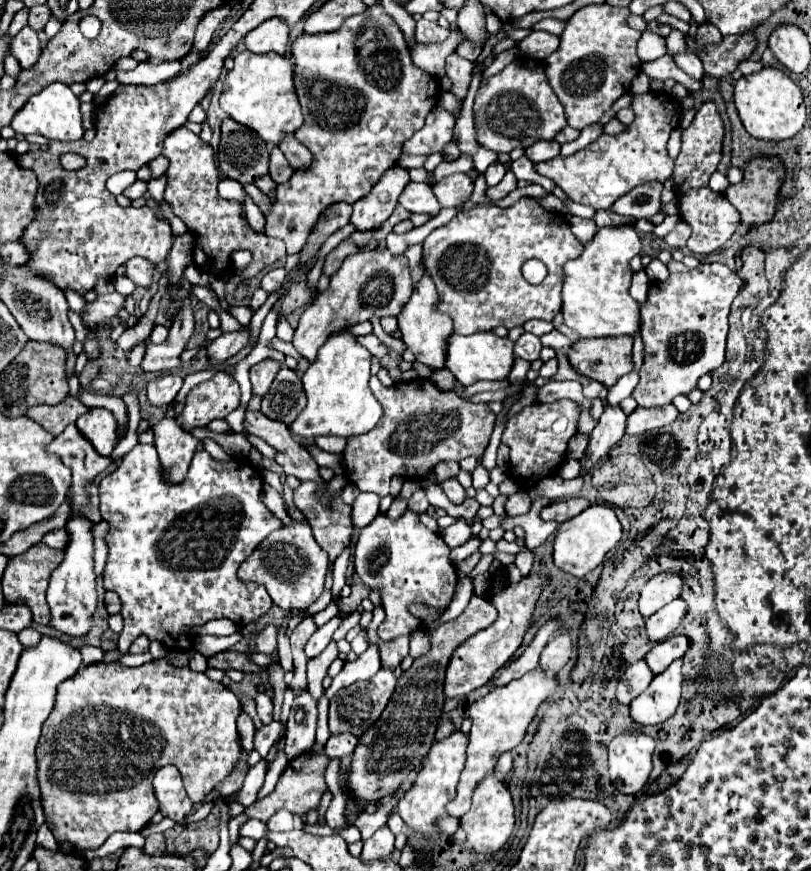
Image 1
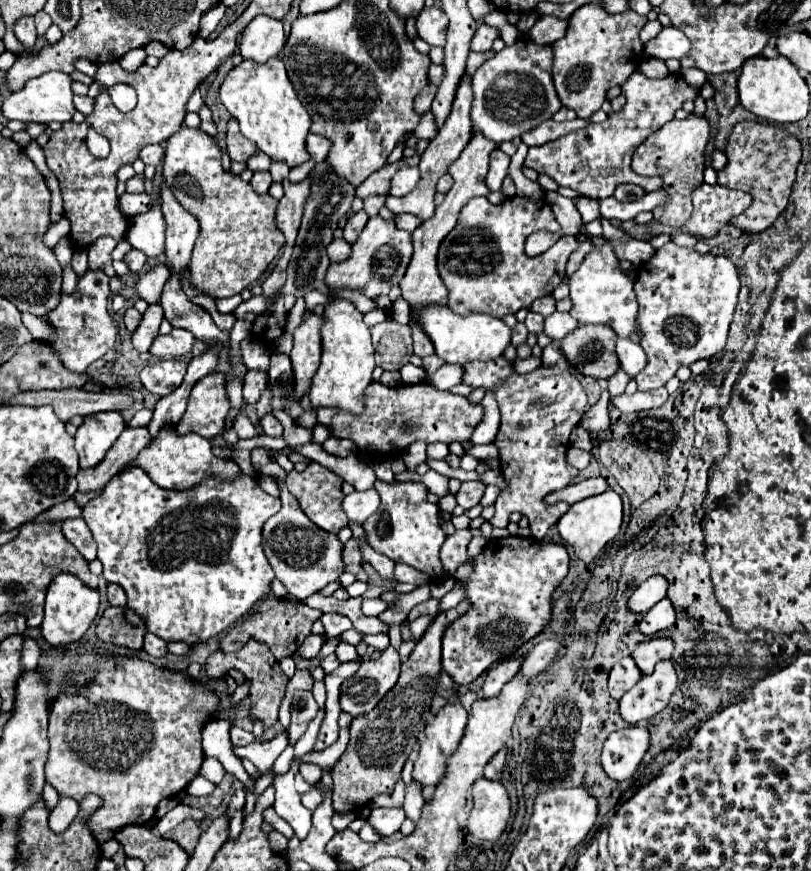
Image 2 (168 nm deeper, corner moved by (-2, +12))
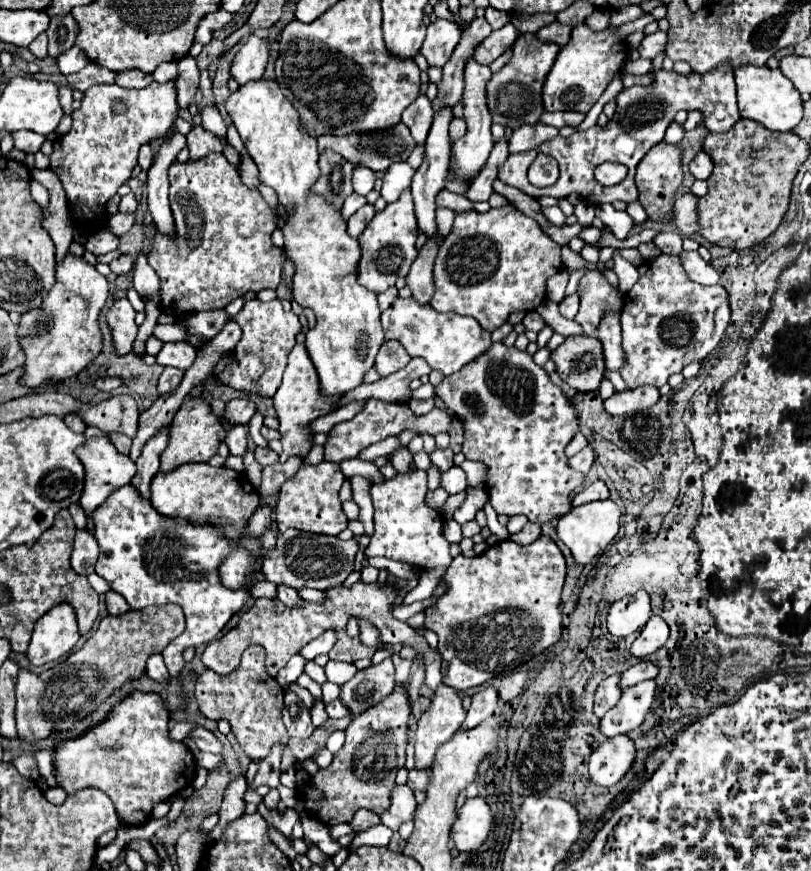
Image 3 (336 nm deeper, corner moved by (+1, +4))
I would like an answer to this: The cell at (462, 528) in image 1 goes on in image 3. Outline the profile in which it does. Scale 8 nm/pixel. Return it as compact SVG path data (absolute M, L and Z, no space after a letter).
M539 536L533 544L529 546L521 546L521 544L515 544L513 540L501 540L497 544L489 546L486 552L475 556L475 558L467 558L463 554L455 556L453 562L449 564L447 572L443 574L441 582L447 586L447 592L437 600L437 604L433 604L431 608L425 610L425 628L433 630L437 636L439 636L439 652L441 652L441 658L443 658L443 682L455 690L469 690L469 688L475 688L475 686L481 686L483 682L495 678L495 676L501 676L505 672L511 672L515 670L519 664L531 660L533 656L541 654L543 650L547 650L549 646L553 646L559 638L561 638L561 610L559 610L559 604L561 604L561 590L563 590L563 580L565 580L565 558L561 554L561 550L557 548L557 544L547 538L547 536Z

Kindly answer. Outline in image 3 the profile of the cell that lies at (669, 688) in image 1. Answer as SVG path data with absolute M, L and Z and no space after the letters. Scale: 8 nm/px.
M645 680L627 688L617 706L613 706L601 718L601 732L611 738L619 734L629 734L631 730L641 726L645 714L651 710L655 690L657 690L655 680Z

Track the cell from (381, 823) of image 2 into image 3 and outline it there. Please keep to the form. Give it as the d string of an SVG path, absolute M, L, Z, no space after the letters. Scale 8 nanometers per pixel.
M397 786L391 796L391 808L381 814L381 824L397 832L403 822L409 822L415 816L415 810L417 802L413 790L409 786Z

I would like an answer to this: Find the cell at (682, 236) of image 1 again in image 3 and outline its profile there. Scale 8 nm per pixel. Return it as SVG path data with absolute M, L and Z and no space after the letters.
M663 140L657 146L653 146L653 150L649 150L649 154L637 166L635 184L639 188L639 202L649 214L649 220L653 222L663 222L663 224L673 222L673 200L679 188L683 186L681 156L683 150L679 148L679 144L669 144Z

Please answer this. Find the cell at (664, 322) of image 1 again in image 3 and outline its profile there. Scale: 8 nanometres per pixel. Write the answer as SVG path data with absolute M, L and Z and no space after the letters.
M661 254L639 266L639 282L625 296L621 312L627 364L621 376L629 388L667 384L669 376L691 362L703 362L719 346L729 320L729 294L721 284L703 286L687 278L679 256Z

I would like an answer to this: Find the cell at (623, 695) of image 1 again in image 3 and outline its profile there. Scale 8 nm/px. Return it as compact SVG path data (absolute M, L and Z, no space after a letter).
M613 674L613 676L605 678L599 684L599 688L595 692L595 714L599 718L603 718L607 714L607 710L613 708L619 702L619 698L623 694L623 690L619 686L619 680L621 680L621 676L619 674Z

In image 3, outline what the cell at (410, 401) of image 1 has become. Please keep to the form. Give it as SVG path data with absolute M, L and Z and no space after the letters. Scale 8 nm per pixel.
M367 400L363 410L359 414L355 414L355 418L351 418L347 422L339 422L337 426L333 426L329 430L329 438L325 442L325 460L339 464L345 458L355 458L359 454L359 450L363 450L365 446L381 442L389 436L397 436L403 430L413 430L417 436L423 436L423 434L437 436L441 432L449 432L451 424L453 424L453 416L441 408L433 408L429 414L417 416L417 414L413 414L413 410L407 404L385 404L385 402L377 402L377 400Z

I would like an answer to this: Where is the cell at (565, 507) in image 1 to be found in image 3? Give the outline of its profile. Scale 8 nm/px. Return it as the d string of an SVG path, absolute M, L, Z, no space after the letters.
M597 480L597 482L589 484L587 488L583 488L581 492L575 494L573 506L581 506L587 502L595 502L595 500L607 500L607 498L609 498L609 488L605 486L605 482Z

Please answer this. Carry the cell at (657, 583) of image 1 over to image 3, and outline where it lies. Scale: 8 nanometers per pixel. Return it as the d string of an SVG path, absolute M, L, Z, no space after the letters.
M639 590L637 594L625 596L623 600L611 604L607 616L607 628L613 636L623 638L643 628L649 618L651 618L649 594L645 594L645 590Z

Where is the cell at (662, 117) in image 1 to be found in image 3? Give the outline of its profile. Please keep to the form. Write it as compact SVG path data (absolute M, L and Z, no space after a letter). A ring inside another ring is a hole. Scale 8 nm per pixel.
M719 66L709 74L691 74L681 76L675 72L659 70L655 76L655 82L651 86L631 86L623 88L617 96L617 112L607 122L607 126L593 126L583 132L575 132L571 138L557 136L549 142L545 142L539 152L553 156L559 164L559 180L553 186L537 188L529 184L527 180L527 168L537 156L537 150L521 152L521 154L509 154L507 162L499 168L499 180L519 188L521 192L539 198L539 196L553 196L553 198L565 198L569 194L579 194L587 204L605 204L605 202L635 202L639 198L639 190L635 186L635 168L641 162L641 158L663 140L667 126L673 122L675 114L679 110L701 110L705 124L709 126L709 132L727 132L737 120L737 100L735 100L735 80L733 70L729 66ZM603 162L619 162L629 168L625 180L613 188L601 186L595 180L595 168Z

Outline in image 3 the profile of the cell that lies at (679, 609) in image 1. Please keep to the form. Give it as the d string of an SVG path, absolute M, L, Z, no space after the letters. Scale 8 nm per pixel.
M653 616L649 618L649 622L645 624L645 628L641 630L641 634L637 636L637 640L631 646L631 654L637 658L645 658L651 652L655 652L657 648L661 648L669 638L669 626L663 618Z

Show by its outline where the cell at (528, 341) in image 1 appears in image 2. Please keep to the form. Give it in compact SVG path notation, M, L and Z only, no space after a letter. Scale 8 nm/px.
M528 312L528 316L526 316L524 322L526 322L528 330L534 332L534 334L540 334L542 328L544 328L544 318L540 314L536 314L536 312Z

